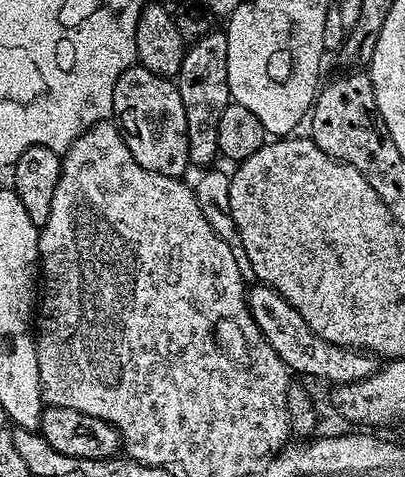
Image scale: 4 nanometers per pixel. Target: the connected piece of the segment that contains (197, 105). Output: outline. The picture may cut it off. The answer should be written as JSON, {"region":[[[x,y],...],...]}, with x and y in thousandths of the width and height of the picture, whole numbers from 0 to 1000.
{"region":[[[556,67],[506,69],[499,80],[462,101],[454,124],[444,132],[435,176],[444,191],[444,208],[454,216],[454,241],[464,249],[469,346],[526,348],[528,329],[541,327],[533,266],[543,258],[543,241],[553,241],[553,224],[573,218],[563,182],[563,82]]]}

